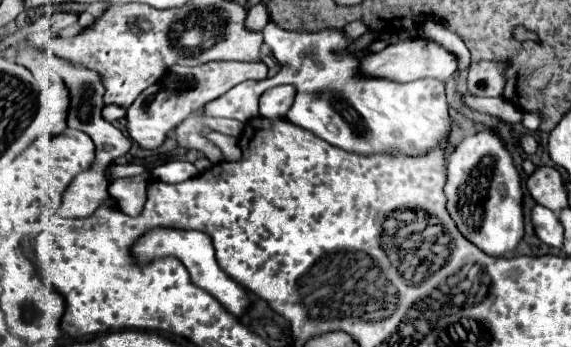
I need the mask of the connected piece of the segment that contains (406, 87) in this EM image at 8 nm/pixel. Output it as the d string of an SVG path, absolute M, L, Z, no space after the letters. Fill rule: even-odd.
M267 23L263 29L265 45L271 47L271 51L277 51L277 61L281 65L281 71L265 81L247 81L239 87L233 87L225 97L219 97L213 103L205 105L205 113L211 117L233 117L243 123L257 117L259 109L259 97L281 83L291 83L297 89L294 104L288 111L286 118L297 126L307 129L321 137L323 141L347 149L357 155L377 155L377 153L389 153L389 155L409 155L409 157L421 157L423 153L429 153L435 149L451 131L451 115L445 101L445 83L437 79L419 79L415 83L393 83L393 81L373 81L373 79L361 79L357 73L359 59L347 51L347 45L351 43L345 39L341 31L323 31L323 33L297 33L297 31L283 31L277 25Z

